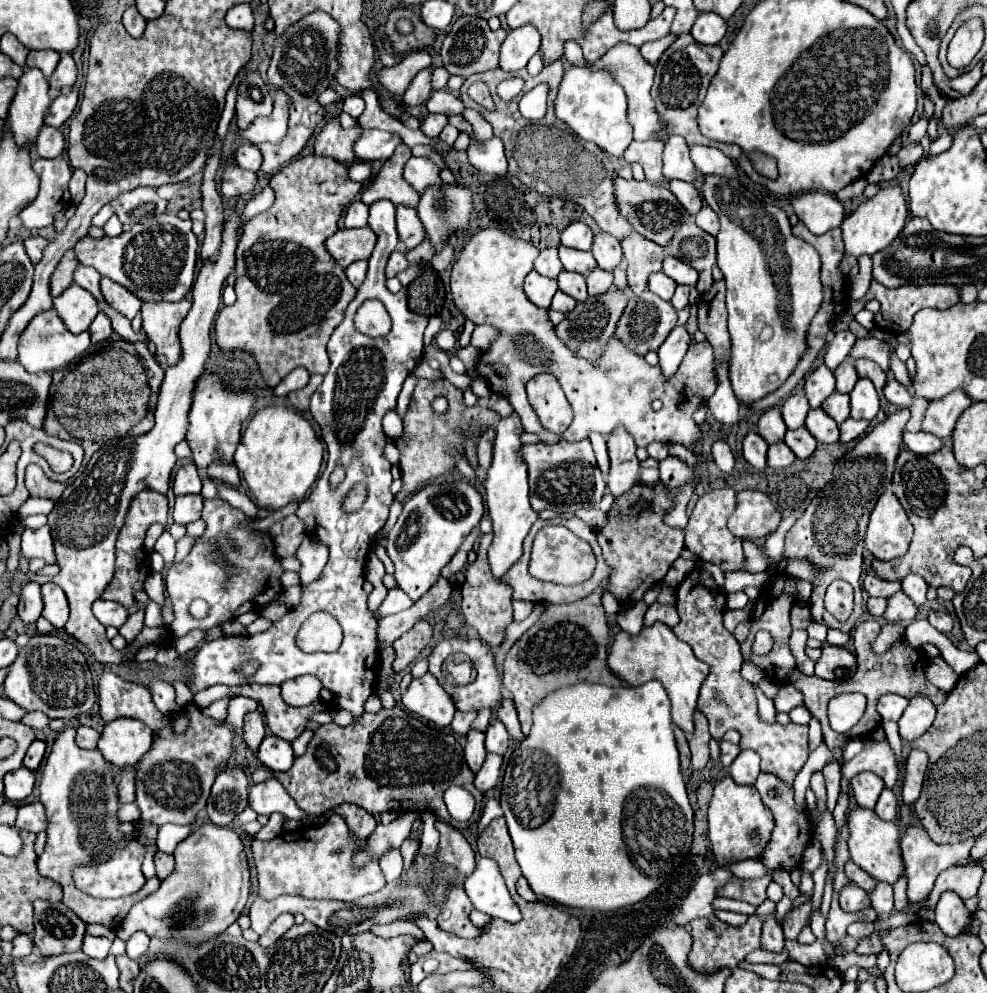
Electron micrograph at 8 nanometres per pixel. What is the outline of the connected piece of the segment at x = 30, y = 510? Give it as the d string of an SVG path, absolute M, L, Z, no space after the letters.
M29 497L25 505L21 505L19 509L19 517L25 519L29 515L35 515L35 513L43 513L43 515L49 515L53 509L53 501L49 499L37 499L37 497Z

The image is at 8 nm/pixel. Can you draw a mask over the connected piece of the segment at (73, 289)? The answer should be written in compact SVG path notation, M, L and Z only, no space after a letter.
M71 283L59 297L53 299L53 307L71 333L87 331L99 311L93 295L75 283Z

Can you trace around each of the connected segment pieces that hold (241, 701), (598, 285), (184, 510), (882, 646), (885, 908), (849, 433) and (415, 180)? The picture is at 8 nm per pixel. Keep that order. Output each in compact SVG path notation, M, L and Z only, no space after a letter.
M235 697L233 701L231 701L231 705L229 705L229 721L235 725L235 731L237 731L237 735L235 735L235 743L233 743L233 749L237 749L239 745L241 745L241 721L243 721L243 717L247 715L247 713L252 712L253 709L257 709L259 705L257 705L257 701L253 701L253 699L249 699L249 697Z
M595 267L595 269L587 275L587 289L589 289L589 295L605 293L607 289L611 289L611 285L613 285L613 273L605 273L605 269Z
M185 495L185 497L175 497L173 505L173 519L175 523L191 523L201 517L203 509L203 497L201 495Z
M885 623L883 625L883 629L881 629L881 633L879 633L879 637L877 637L877 653L884 653L889 649L889 647L897 641L897 637L903 637L905 632L905 627L903 625L895 625L895 623Z
M877 881L875 889L869 893L869 899L871 899L871 907L879 915L889 915L893 911L893 887L891 885Z
M847 419L847 421L843 421L841 425L839 425L839 429L841 429L841 443L849 443L849 441L853 441L853 439L857 439L857 437L861 437L865 431L867 431L867 427L869 427L869 421L857 421L857 419Z
M411 157L405 163L405 179L413 185L413 189L417 189L419 193L423 193L423 189L431 183L439 185L439 167L429 159L429 157Z

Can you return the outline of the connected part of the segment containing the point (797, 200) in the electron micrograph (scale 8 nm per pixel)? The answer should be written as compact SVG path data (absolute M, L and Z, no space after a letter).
M805 191L793 195L791 205L799 221L803 221L815 235L823 235L843 221L843 205L831 193Z

